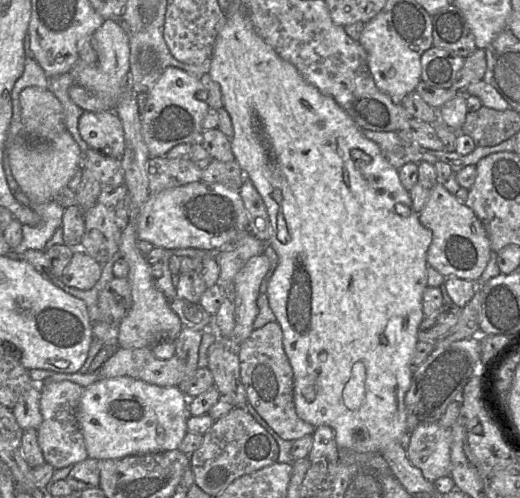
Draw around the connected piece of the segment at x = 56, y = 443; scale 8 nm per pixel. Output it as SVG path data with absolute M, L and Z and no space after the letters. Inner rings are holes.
M71 381L51 382L41 388L40 411L43 421L37 429L37 438L46 463L55 469L74 466L88 458L78 420L78 408L83 392L83 387Z

